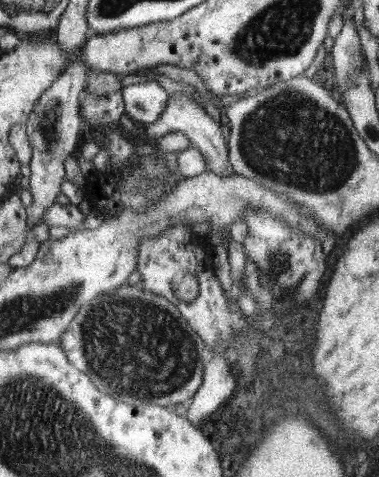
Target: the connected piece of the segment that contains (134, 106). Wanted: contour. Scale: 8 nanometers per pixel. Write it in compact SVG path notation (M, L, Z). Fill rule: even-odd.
M156 81L147 85L129 86L124 84L123 99L126 101L126 120L135 119L145 125L155 123L167 107L169 96Z

